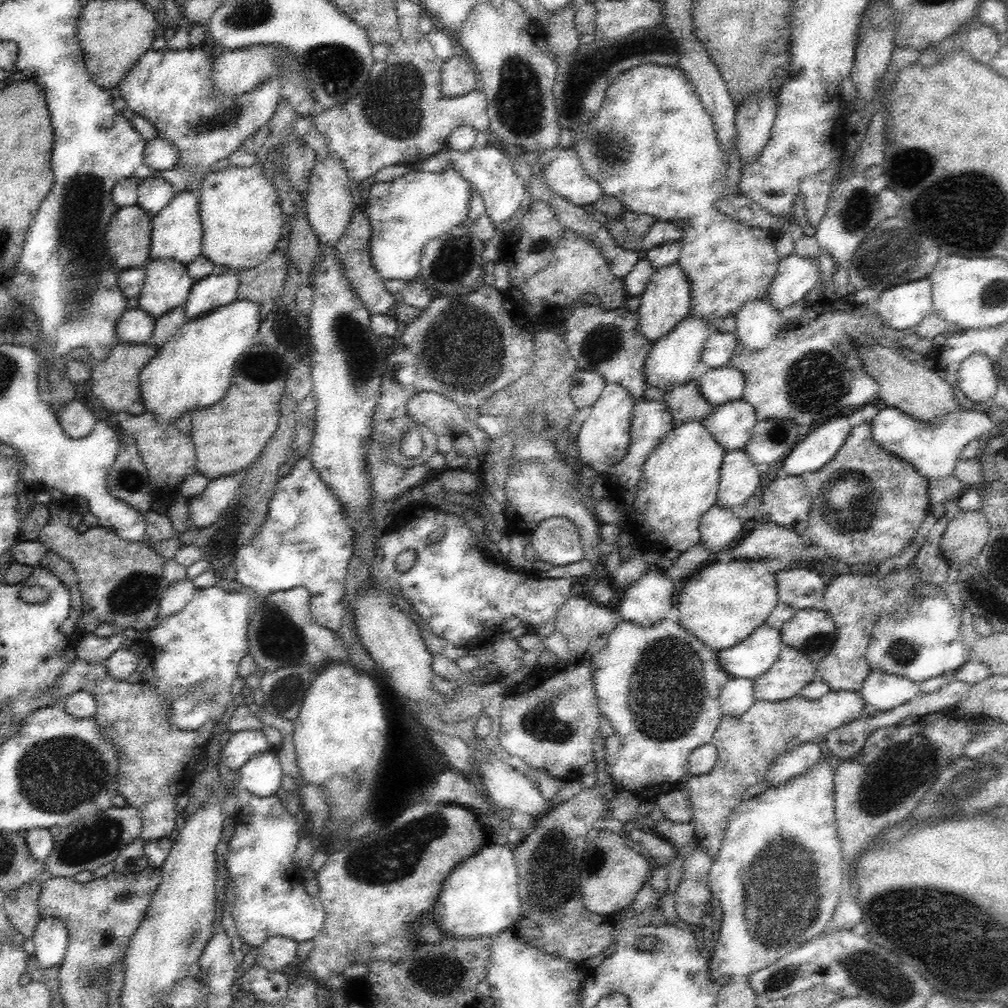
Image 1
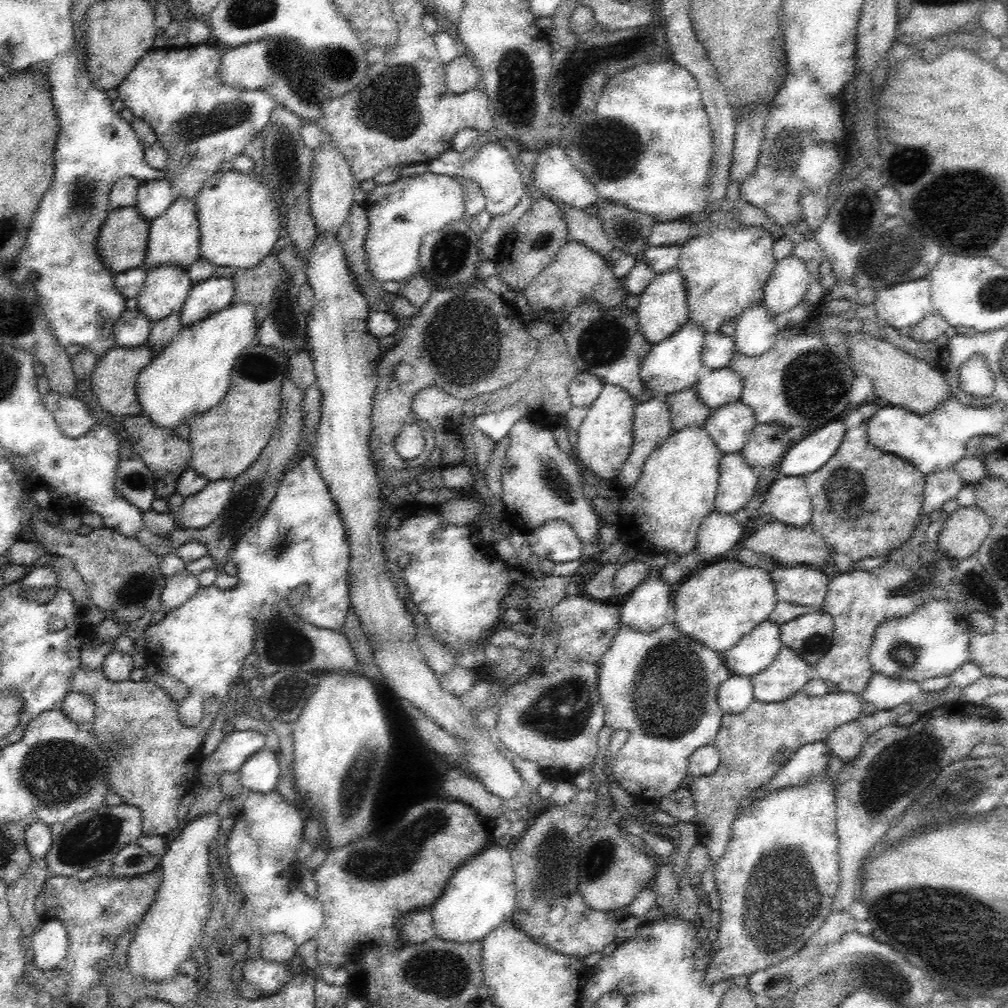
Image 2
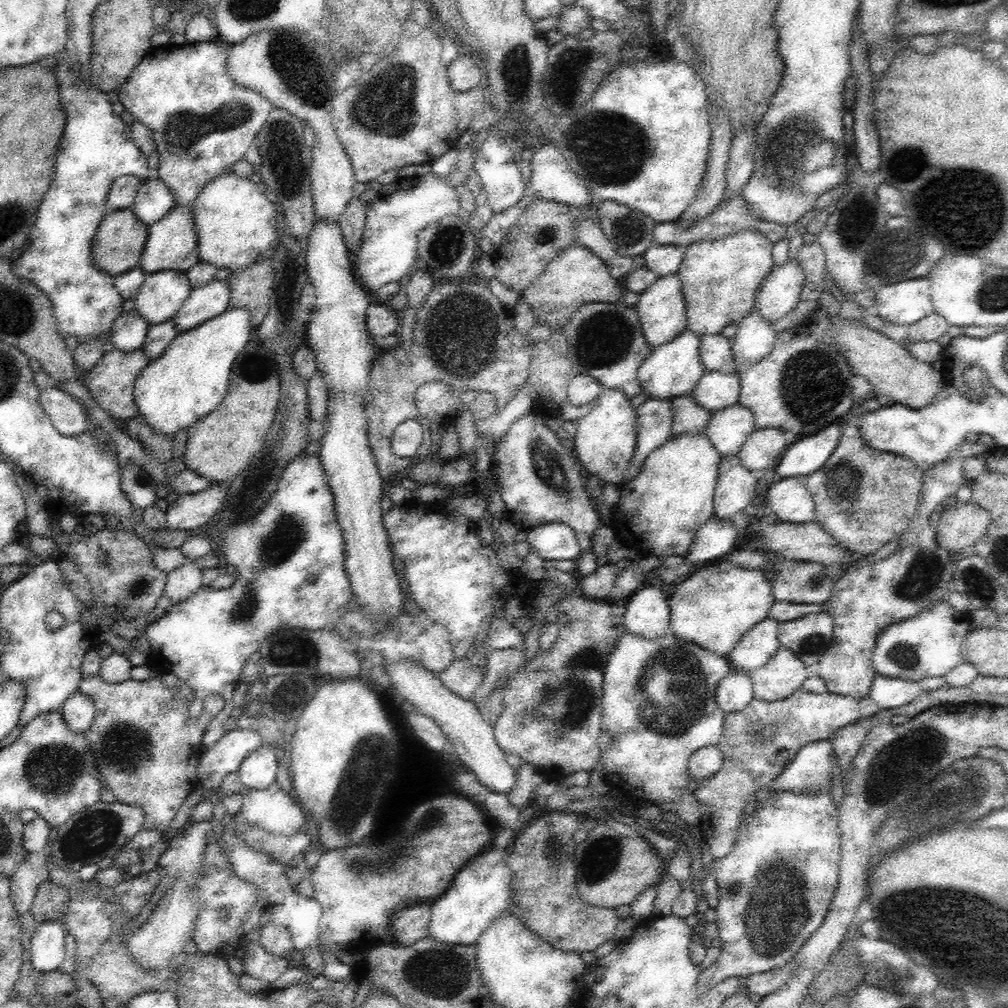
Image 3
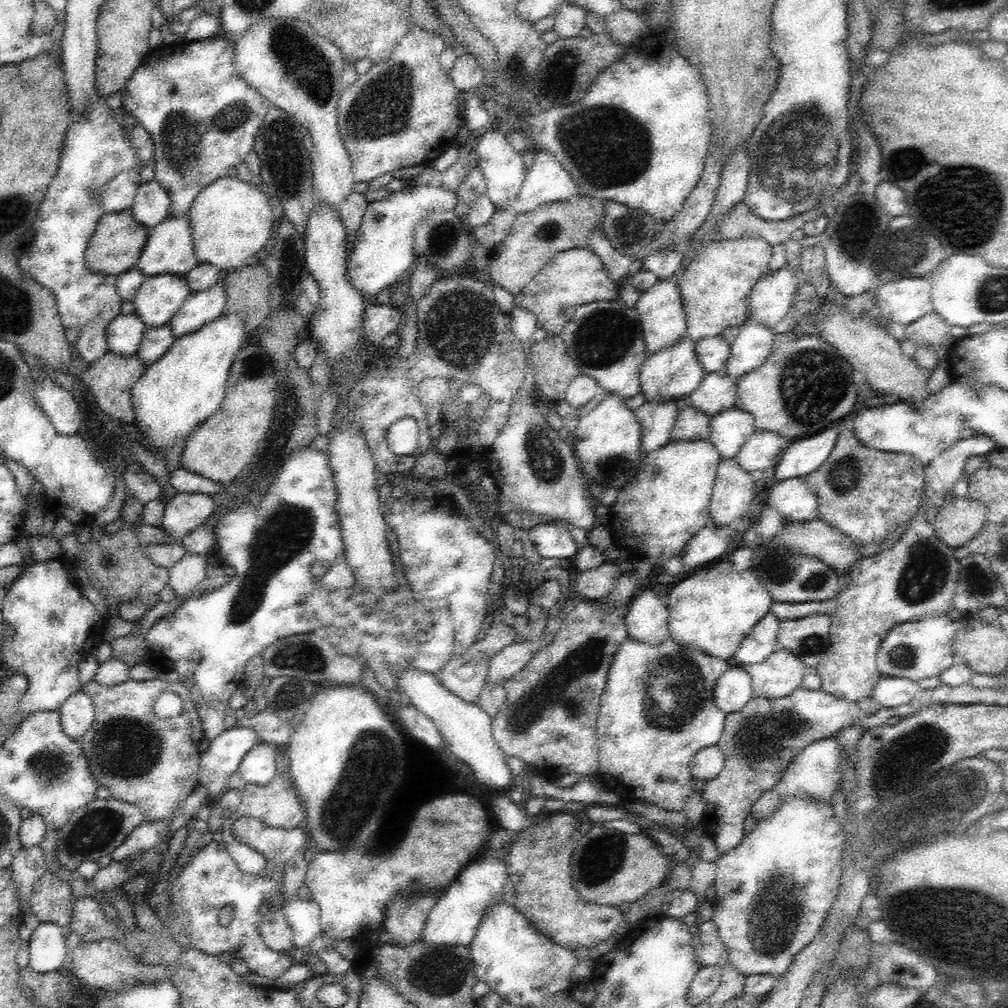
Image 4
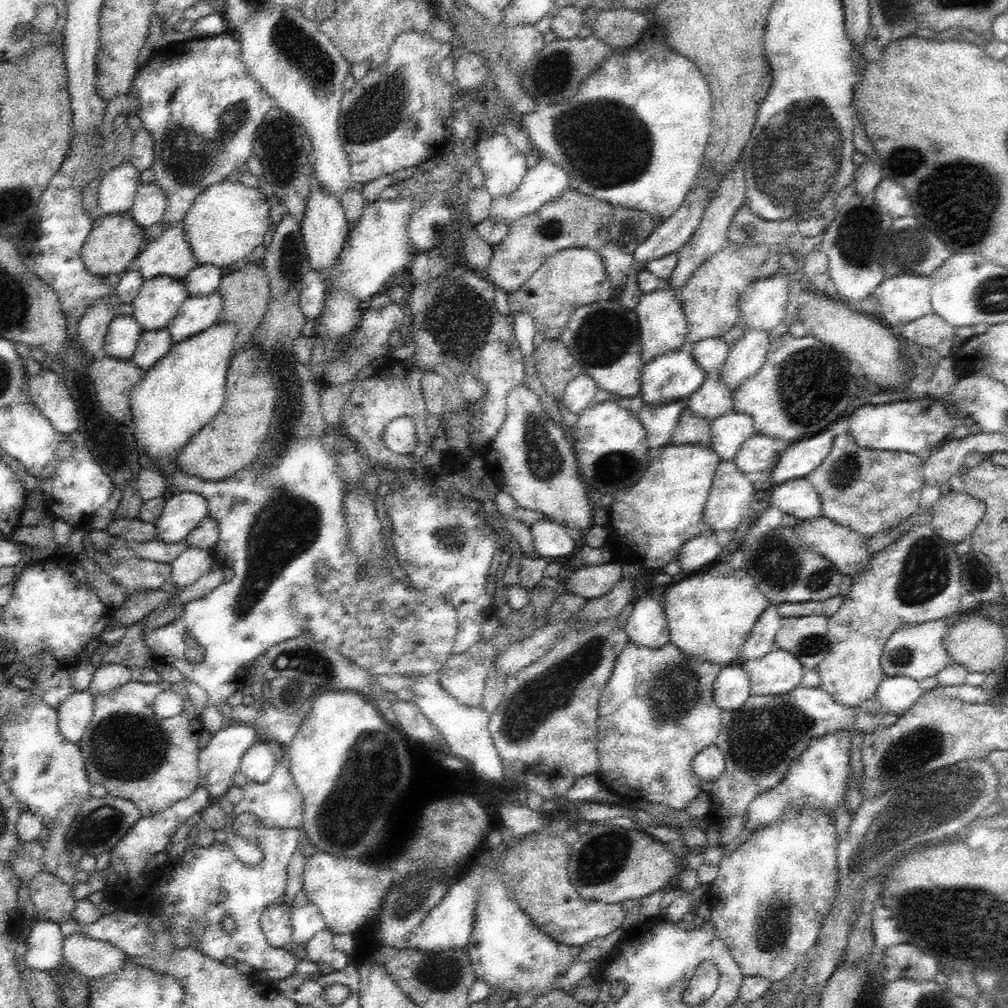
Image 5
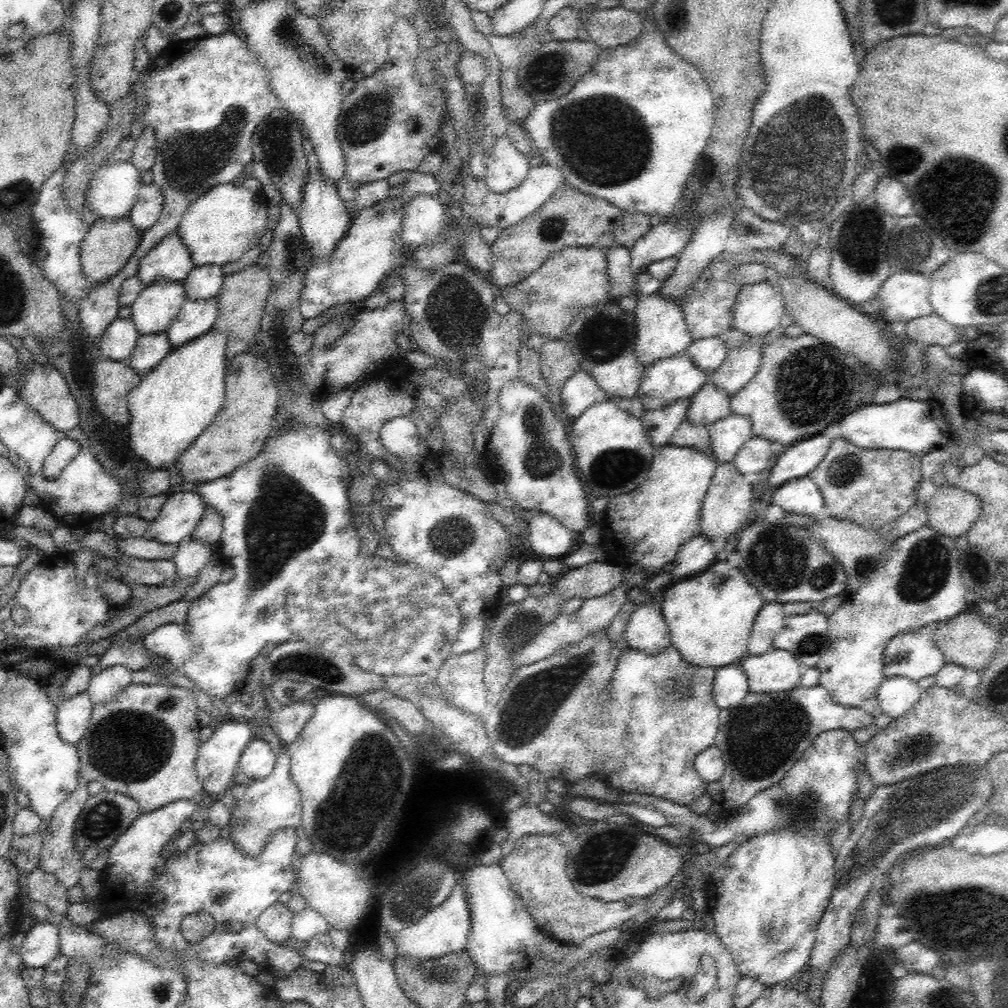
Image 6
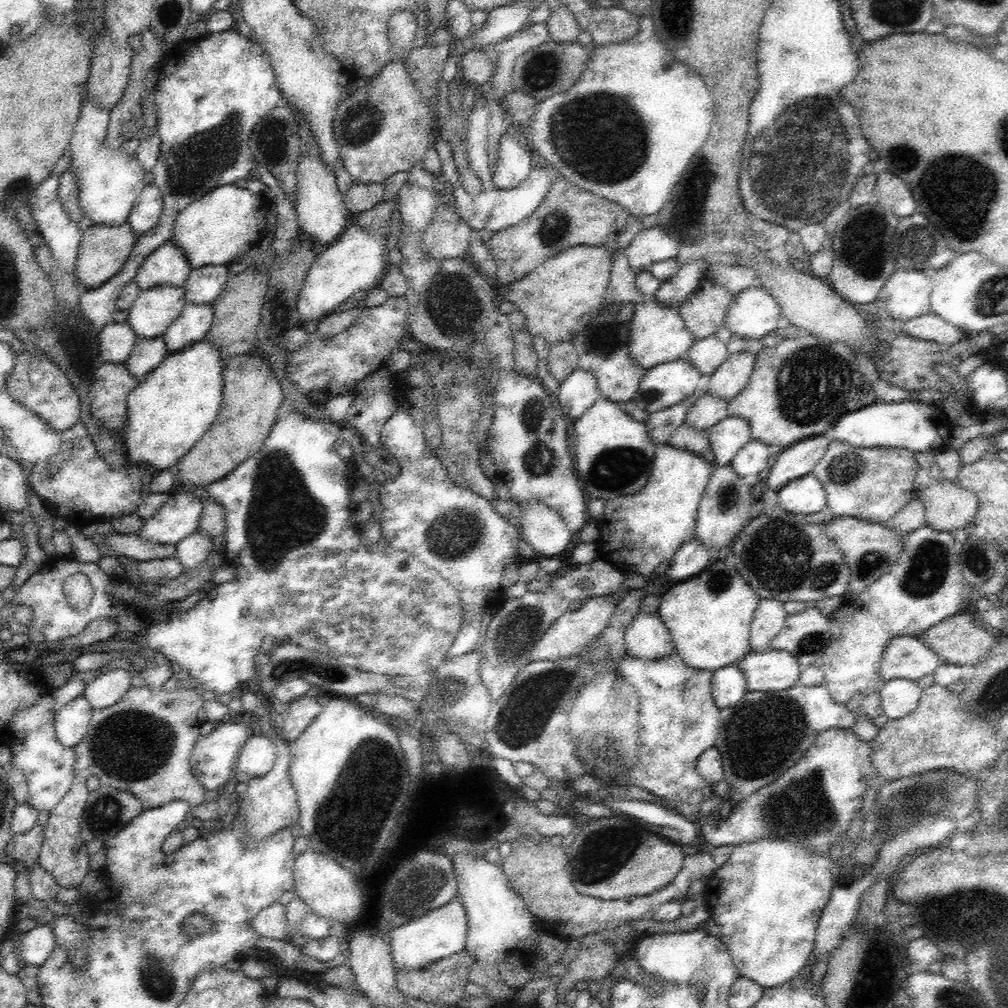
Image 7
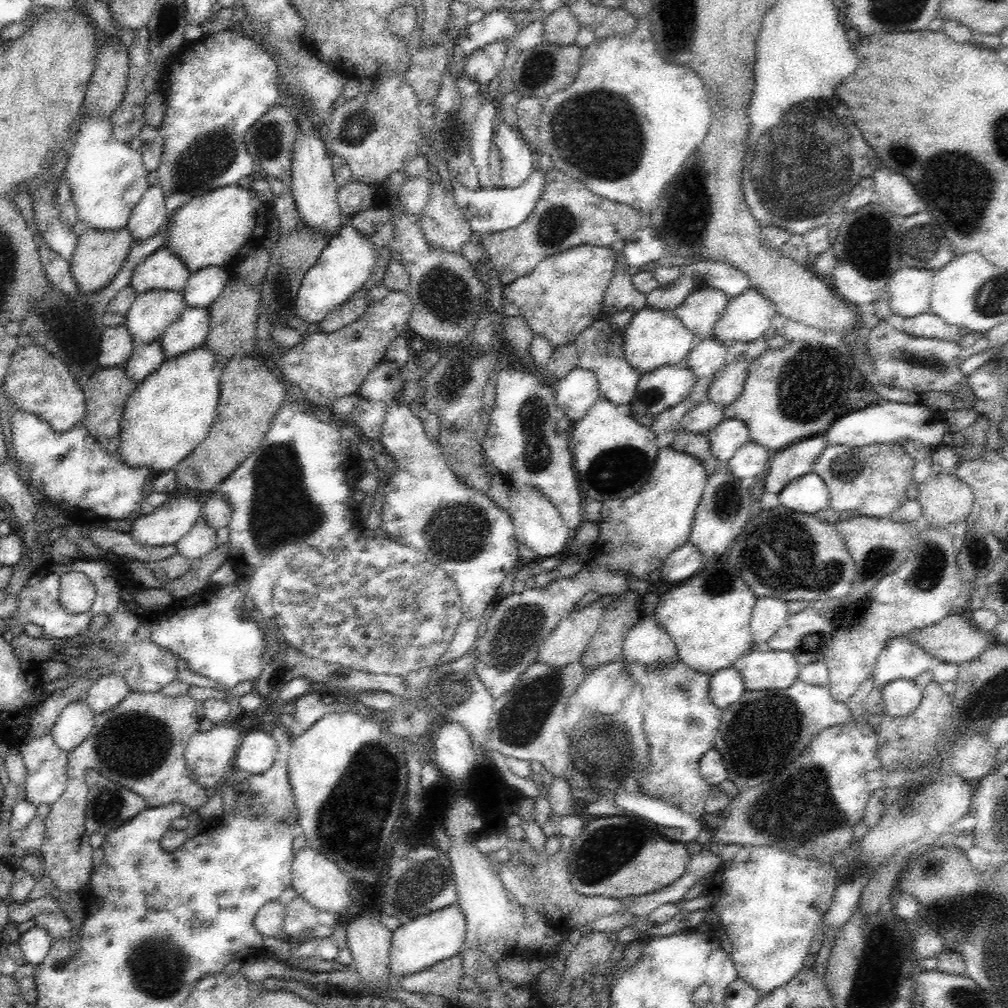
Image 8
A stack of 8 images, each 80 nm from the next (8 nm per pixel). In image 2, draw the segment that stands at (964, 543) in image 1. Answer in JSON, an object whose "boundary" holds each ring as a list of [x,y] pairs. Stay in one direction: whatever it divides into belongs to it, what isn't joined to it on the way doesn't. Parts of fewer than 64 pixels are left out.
{"boundary":[[[977,505],[961,507],[942,524],[937,551],[952,561],[977,552],[990,532],[991,521]]]}

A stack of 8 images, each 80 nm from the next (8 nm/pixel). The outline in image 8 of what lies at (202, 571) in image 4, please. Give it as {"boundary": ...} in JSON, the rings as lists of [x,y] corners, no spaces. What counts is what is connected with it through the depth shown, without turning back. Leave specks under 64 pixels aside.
{"boundary":[[[201,516],[200,519],[196,520],[196,524],[190,529],[190,532],[184,534],[176,542],[177,552],[192,561],[196,558],[202,558],[217,546],[216,531],[217,529],[208,524],[204,516]]]}

